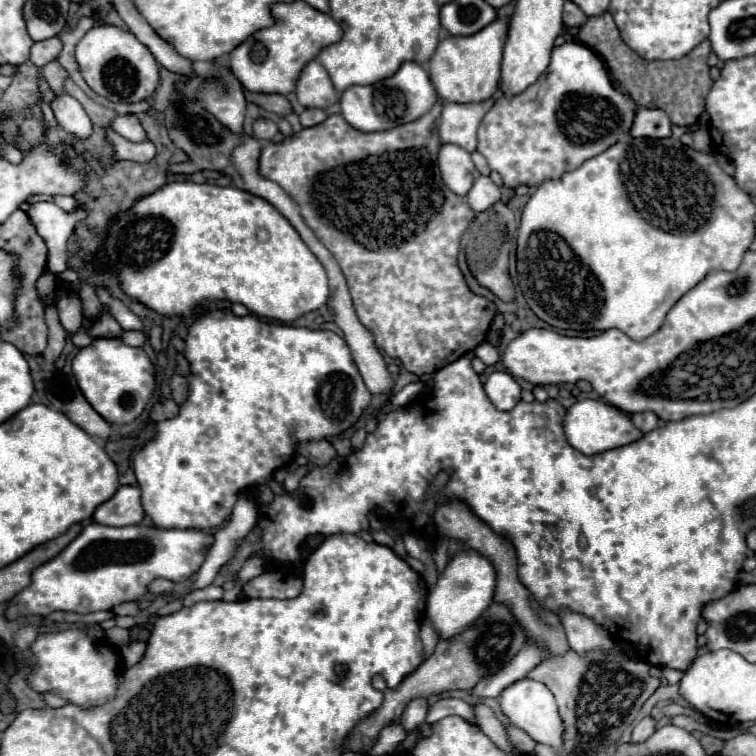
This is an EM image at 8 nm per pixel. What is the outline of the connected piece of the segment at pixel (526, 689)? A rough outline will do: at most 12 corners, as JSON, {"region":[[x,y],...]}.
{"region":[[530,678],[498,696],[502,714],[532,740],[558,748],[552,692]]}

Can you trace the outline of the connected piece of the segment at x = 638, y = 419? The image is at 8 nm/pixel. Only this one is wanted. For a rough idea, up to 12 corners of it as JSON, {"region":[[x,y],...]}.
{"region":[[654,412],[632,414],[632,420],[644,432],[658,426]]}

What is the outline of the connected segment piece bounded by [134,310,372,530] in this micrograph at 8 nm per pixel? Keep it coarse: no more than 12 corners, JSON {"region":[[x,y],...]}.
{"region":[[208,312],[134,456],[158,528],[216,528],[372,398],[330,330]]}

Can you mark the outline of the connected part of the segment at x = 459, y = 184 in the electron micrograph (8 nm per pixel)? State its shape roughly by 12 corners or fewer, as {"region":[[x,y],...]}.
{"region":[[442,144],[438,166],[444,184],[464,196],[474,182],[470,152]]}

